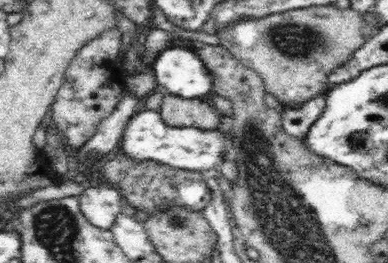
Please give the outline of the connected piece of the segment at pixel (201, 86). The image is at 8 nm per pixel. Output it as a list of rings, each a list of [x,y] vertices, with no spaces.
[[[185,45],[166,48],[155,58],[152,64],[152,70],[155,79],[157,79],[157,84],[164,86],[165,93],[185,99],[208,99],[213,93],[213,79],[211,79],[211,75],[205,68],[203,61],[195,52],[195,48]]]

